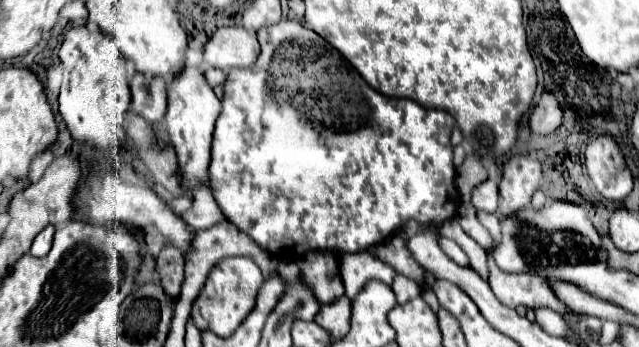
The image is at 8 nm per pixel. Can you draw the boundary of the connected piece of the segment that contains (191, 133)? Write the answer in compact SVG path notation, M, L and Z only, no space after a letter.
M183 66L179 74L171 78L167 84L167 114L165 124L169 132L169 140L177 152L179 168L183 170L183 184L187 188L195 184L207 184L207 162L211 160L211 138L215 120L219 118L221 102L215 96L213 88L207 84L203 72L193 66Z

